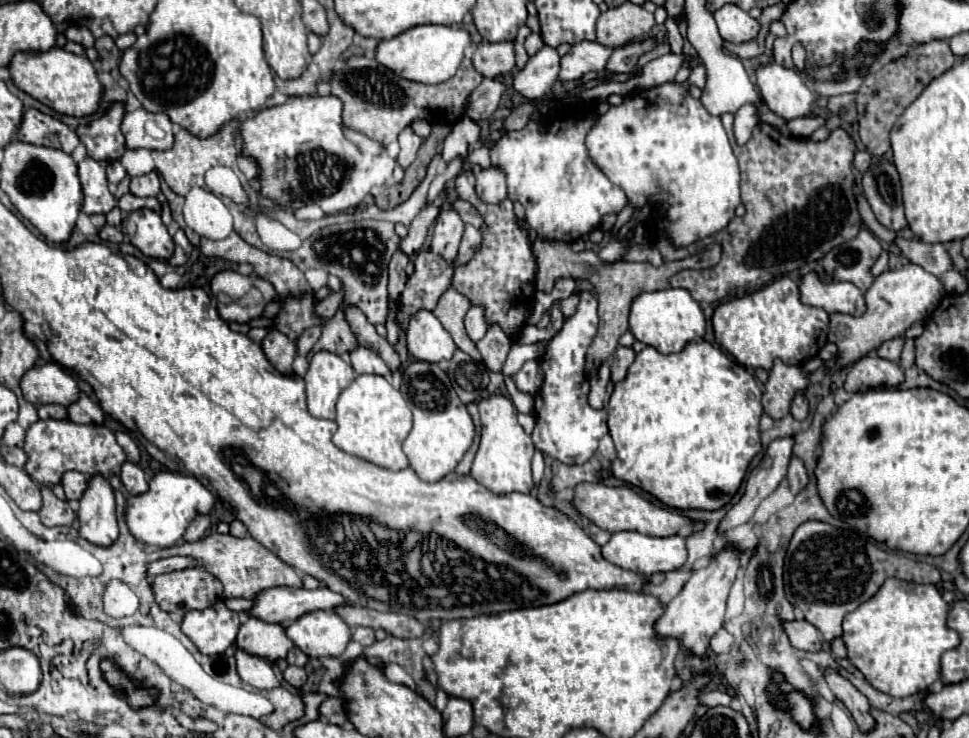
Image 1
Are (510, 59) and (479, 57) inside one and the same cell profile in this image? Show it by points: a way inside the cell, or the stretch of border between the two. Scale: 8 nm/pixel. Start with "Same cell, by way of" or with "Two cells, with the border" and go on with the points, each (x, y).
Same cell, by way of (481, 67)

